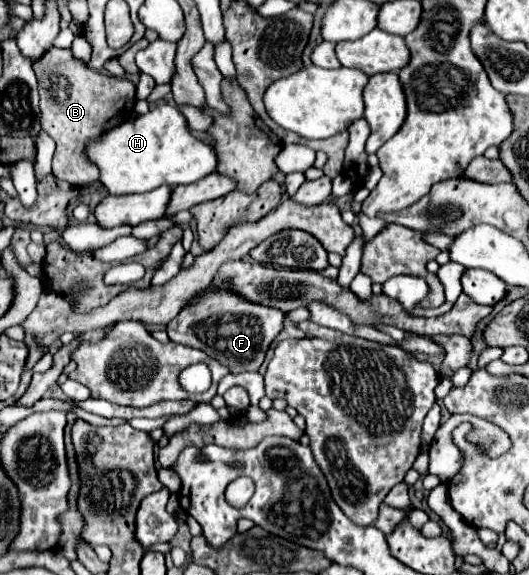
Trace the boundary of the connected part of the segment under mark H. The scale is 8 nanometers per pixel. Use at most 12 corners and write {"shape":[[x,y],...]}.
{"shape":[[159,104],[87,146],[111,194],[193,184],[215,148]]}

